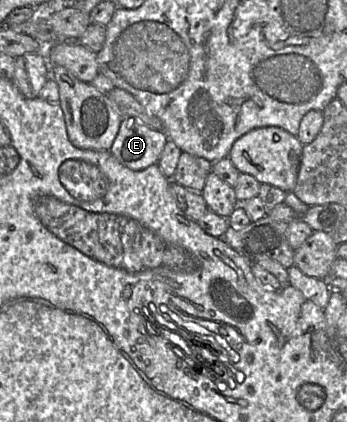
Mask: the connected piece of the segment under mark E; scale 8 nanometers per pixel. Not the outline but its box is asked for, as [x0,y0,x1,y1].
[109,117,167,170]

